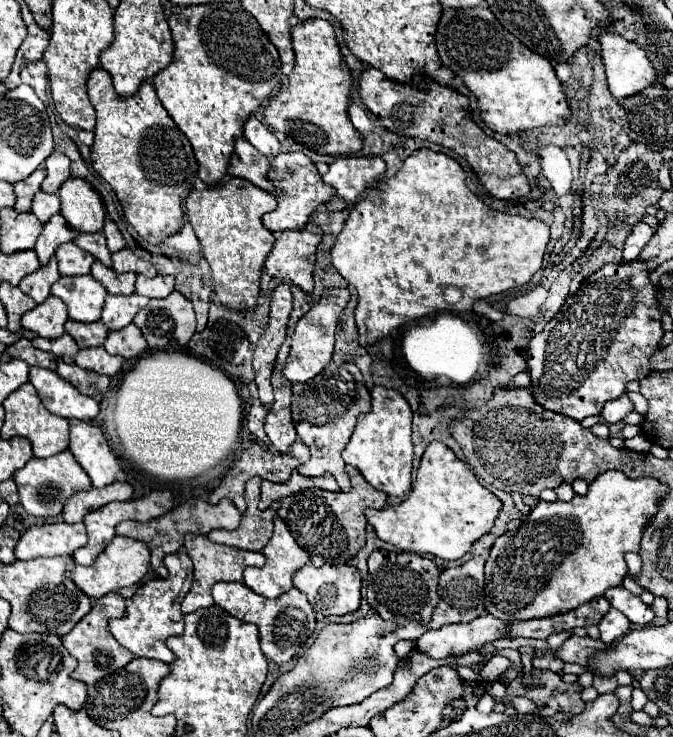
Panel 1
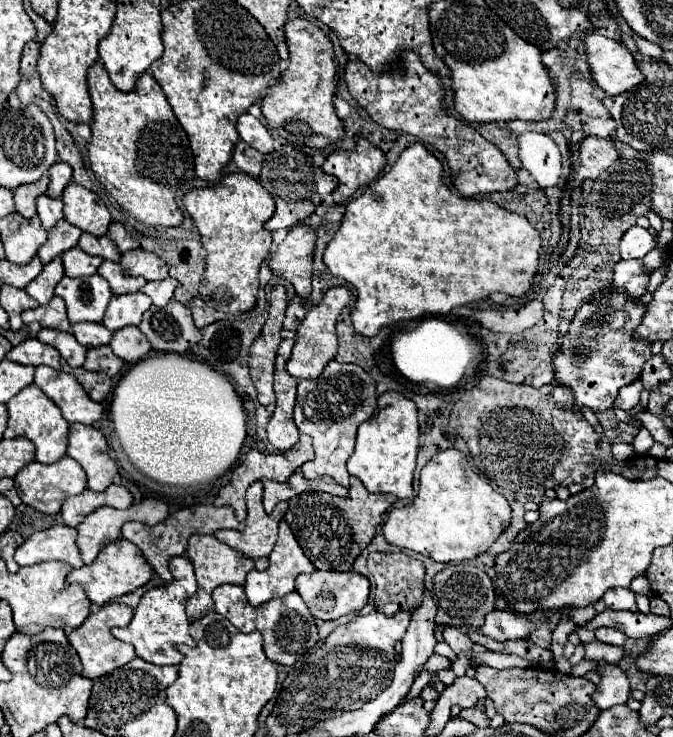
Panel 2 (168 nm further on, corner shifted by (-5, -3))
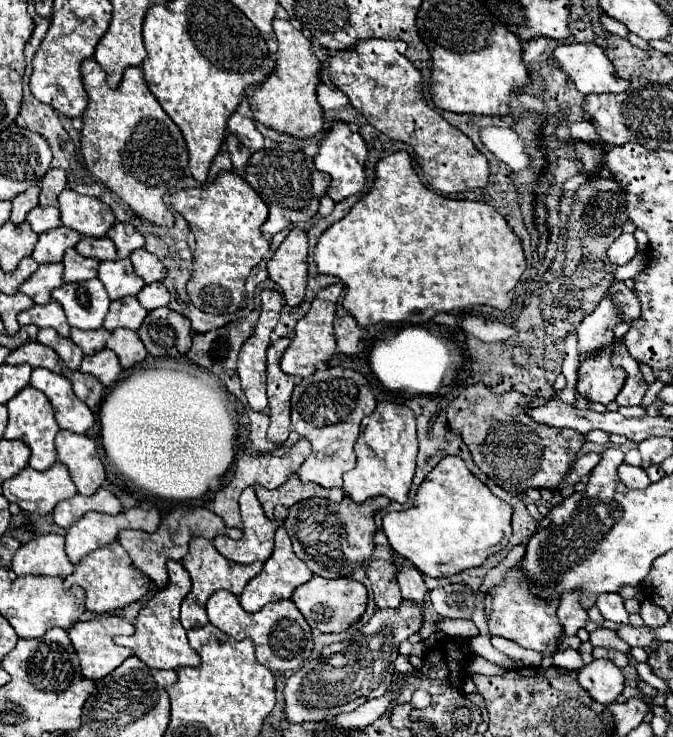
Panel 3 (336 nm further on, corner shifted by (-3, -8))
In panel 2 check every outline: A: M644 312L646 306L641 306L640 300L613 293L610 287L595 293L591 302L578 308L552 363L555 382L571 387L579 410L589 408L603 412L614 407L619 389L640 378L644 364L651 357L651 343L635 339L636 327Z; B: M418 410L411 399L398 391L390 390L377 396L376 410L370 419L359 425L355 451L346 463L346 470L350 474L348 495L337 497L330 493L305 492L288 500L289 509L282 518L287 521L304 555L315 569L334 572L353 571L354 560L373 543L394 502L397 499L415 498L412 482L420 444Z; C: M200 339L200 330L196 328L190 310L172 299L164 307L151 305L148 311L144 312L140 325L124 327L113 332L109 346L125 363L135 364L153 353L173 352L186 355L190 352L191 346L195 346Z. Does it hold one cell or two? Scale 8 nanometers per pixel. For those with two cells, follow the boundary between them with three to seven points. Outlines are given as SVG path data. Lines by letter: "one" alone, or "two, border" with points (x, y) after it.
A: one
B: two, border (350, 476), (355, 476), (371, 492), (388, 492), (397, 498)
C: two, border (137, 326), (146, 337), (153, 352)

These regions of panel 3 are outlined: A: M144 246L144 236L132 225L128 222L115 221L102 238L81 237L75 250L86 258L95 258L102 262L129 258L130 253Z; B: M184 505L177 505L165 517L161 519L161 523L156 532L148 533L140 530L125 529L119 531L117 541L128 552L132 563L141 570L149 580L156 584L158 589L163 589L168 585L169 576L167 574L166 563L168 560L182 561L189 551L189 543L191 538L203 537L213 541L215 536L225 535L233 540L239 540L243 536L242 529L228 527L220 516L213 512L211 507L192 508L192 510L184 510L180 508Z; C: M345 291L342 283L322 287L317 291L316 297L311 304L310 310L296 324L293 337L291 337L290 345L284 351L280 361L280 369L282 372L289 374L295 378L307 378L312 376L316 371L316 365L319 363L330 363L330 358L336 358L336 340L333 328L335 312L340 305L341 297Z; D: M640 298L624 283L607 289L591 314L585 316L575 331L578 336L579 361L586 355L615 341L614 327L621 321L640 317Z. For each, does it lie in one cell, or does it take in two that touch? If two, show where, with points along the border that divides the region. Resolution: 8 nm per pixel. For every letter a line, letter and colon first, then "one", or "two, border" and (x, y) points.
A: two, border (105, 236), (113, 241), (118, 258)
B: one
C: one
D: two, border (613, 290), (612, 293), (620, 306), (623, 320)

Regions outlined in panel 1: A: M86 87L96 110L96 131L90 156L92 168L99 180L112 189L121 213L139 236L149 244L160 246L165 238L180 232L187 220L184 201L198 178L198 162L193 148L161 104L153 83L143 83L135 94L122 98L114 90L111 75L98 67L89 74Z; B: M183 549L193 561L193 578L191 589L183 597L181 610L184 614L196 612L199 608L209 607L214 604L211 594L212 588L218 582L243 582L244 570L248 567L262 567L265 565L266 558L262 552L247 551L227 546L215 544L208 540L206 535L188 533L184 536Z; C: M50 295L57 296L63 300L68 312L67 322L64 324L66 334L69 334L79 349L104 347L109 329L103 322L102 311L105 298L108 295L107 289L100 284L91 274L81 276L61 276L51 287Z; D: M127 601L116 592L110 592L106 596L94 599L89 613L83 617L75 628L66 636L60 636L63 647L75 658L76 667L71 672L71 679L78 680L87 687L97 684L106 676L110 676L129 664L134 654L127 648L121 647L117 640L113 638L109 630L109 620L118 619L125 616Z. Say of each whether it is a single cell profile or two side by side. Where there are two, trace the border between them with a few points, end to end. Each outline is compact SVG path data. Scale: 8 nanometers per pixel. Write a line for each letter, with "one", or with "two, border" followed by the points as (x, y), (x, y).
A: one
B: one
C: two, border (68, 319), (85, 323), (100, 320)
D: one

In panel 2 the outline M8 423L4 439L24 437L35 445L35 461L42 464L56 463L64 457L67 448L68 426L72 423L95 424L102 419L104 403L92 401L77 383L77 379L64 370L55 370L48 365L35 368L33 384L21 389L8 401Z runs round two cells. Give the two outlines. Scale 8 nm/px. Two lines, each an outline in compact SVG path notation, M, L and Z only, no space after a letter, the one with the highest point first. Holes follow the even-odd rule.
M38 365L33 384L56 403L67 423L93 426L95 422L102 421L100 417L106 405L88 398L88 394L72 374L52 369L48 365Z
M31 384L21 389L14 398L8 401L7 406L9 418L3 435L4 439L24 437L32 441L35 445L35 461L42 464L56 463L58 459L64 457L69 423L62 417L56 403L53 403L52 399L47 397L37 385Z

